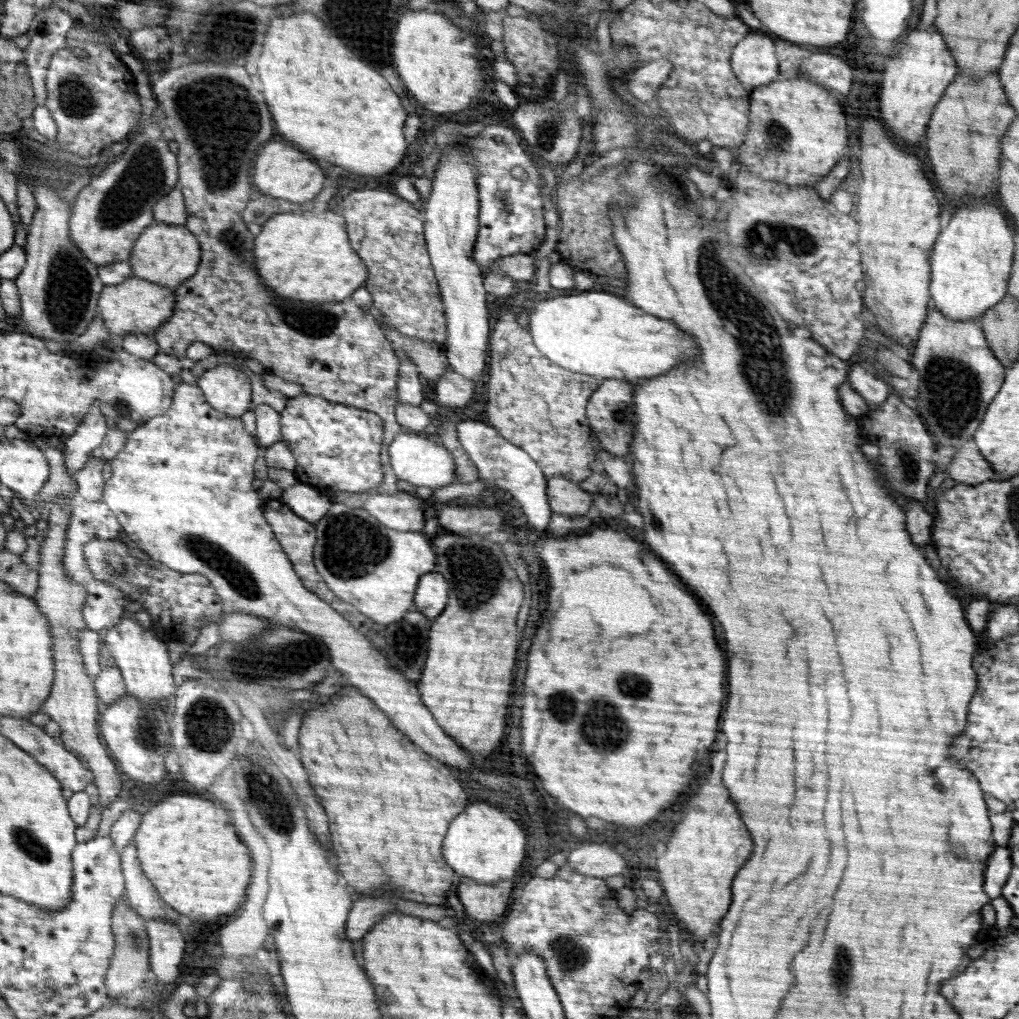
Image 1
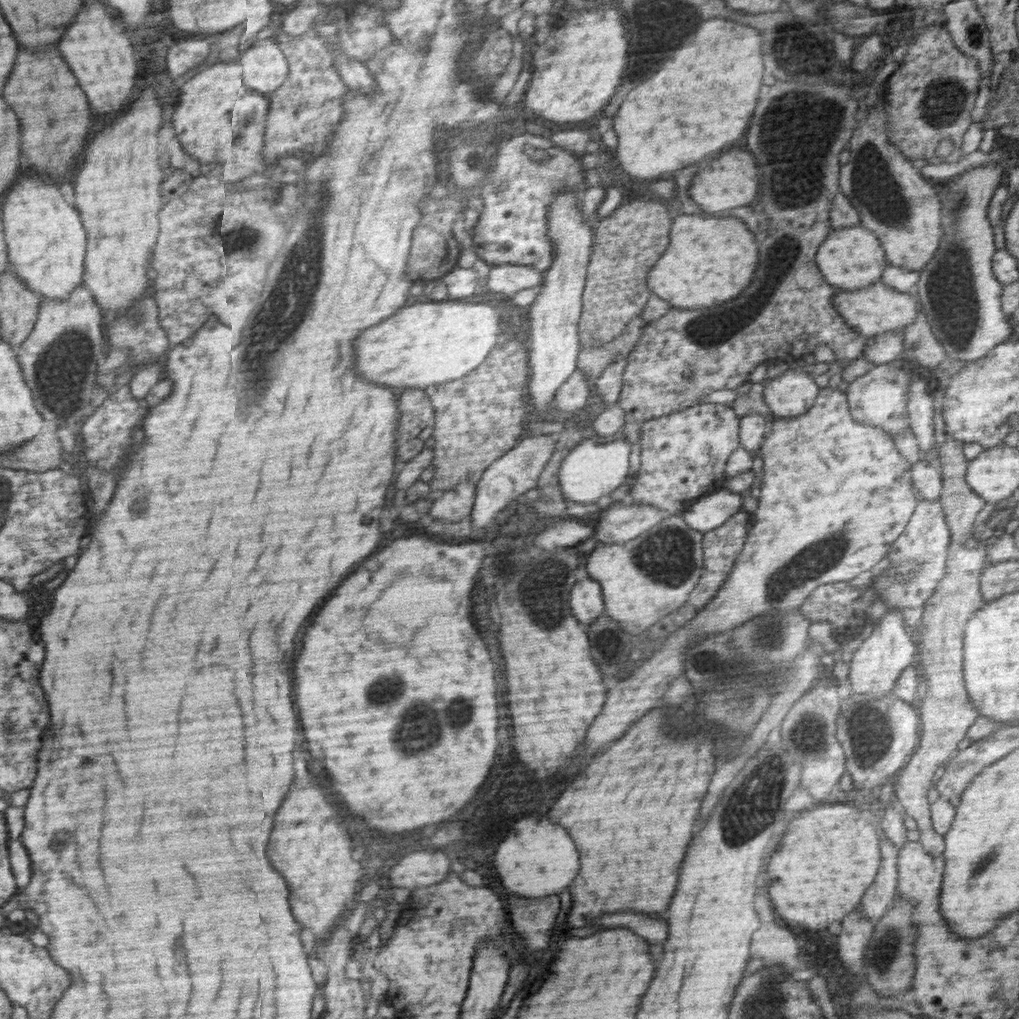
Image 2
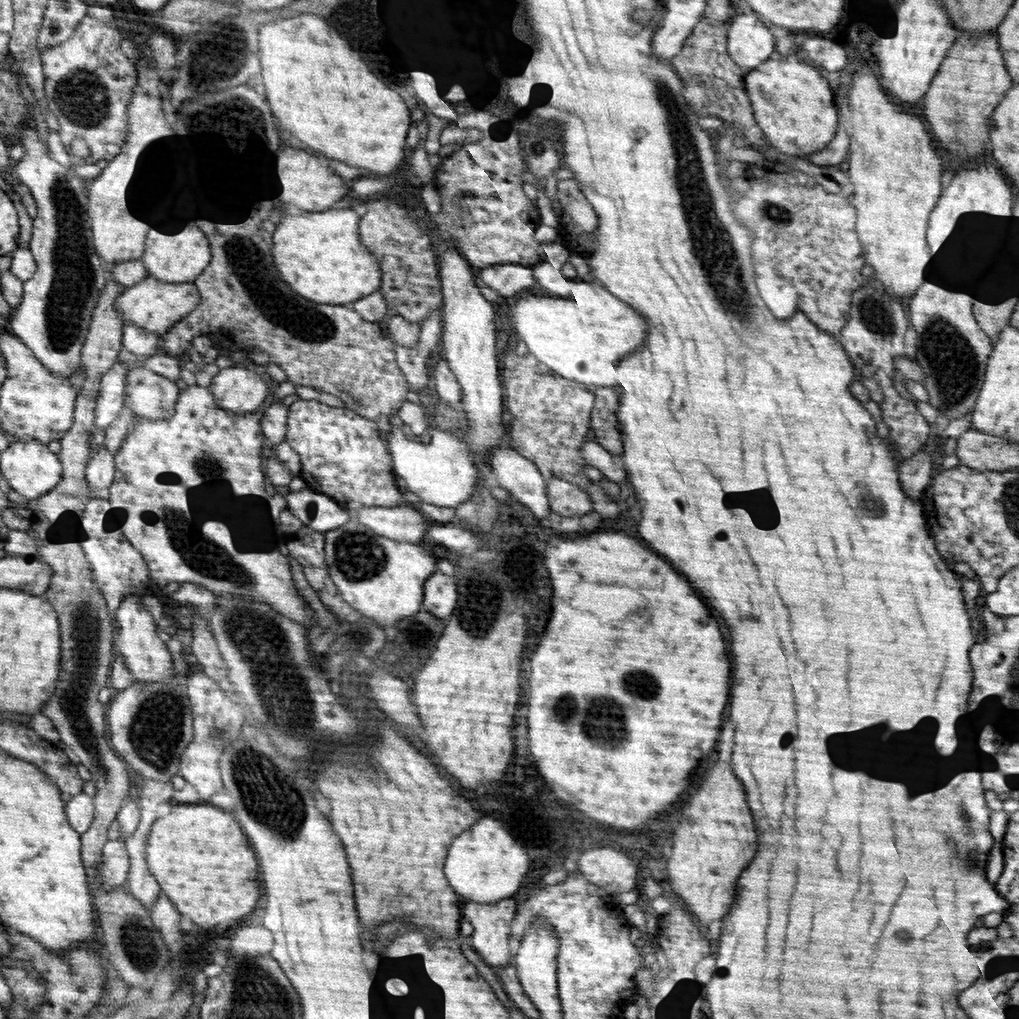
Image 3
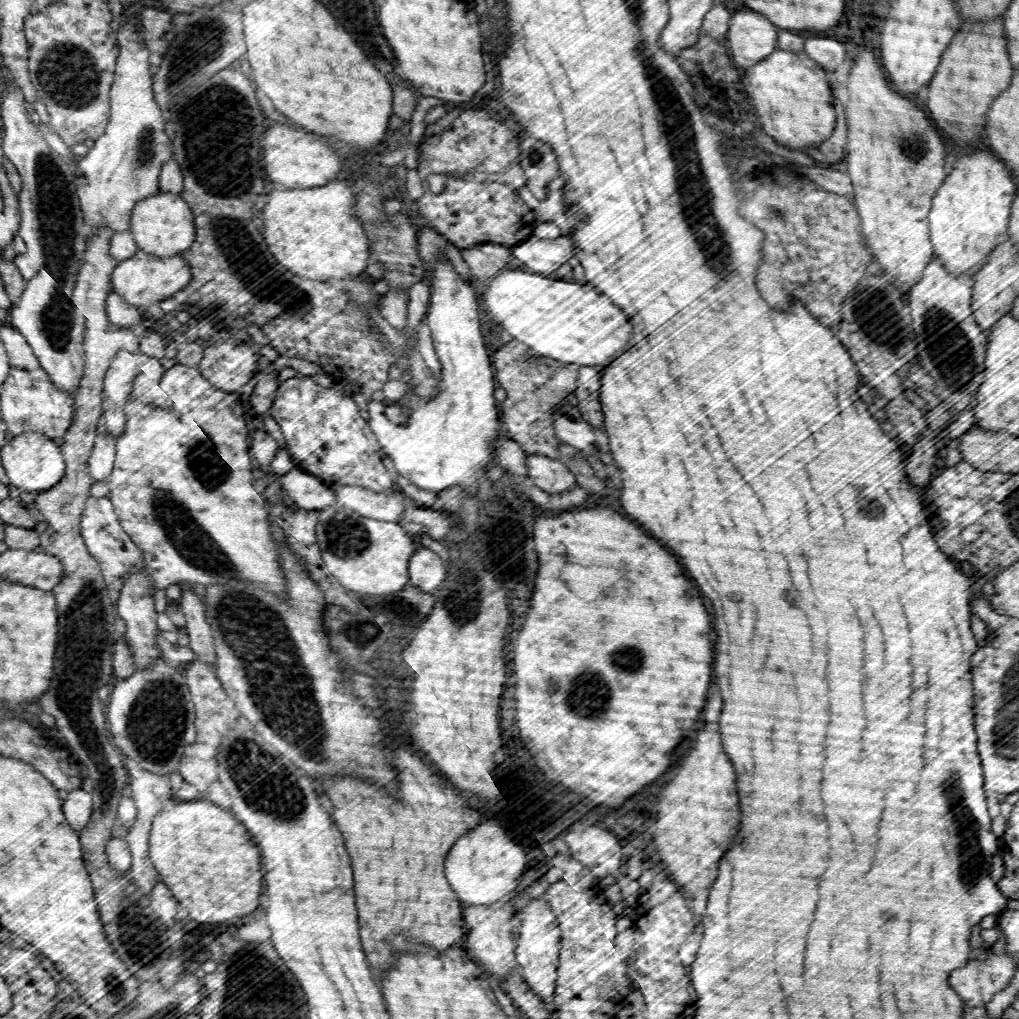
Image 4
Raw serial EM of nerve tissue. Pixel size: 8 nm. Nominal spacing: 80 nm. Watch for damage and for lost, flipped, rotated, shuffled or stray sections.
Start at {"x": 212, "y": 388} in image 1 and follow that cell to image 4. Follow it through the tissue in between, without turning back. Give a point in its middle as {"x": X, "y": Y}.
{"x": 231, "y": 366}

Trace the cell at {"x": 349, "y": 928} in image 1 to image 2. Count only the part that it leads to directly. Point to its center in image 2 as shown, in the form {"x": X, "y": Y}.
{"x": 649, "y": 928}

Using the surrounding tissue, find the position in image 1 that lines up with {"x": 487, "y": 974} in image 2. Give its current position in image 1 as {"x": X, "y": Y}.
{"x": 531, "y": 963}

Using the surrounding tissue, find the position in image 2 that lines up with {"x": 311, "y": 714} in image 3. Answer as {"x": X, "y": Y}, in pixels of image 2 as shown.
{"x": 714, "y": 714}

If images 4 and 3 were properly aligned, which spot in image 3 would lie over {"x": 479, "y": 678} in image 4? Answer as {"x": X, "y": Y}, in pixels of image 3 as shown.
{"x": 493, "y": 698}

